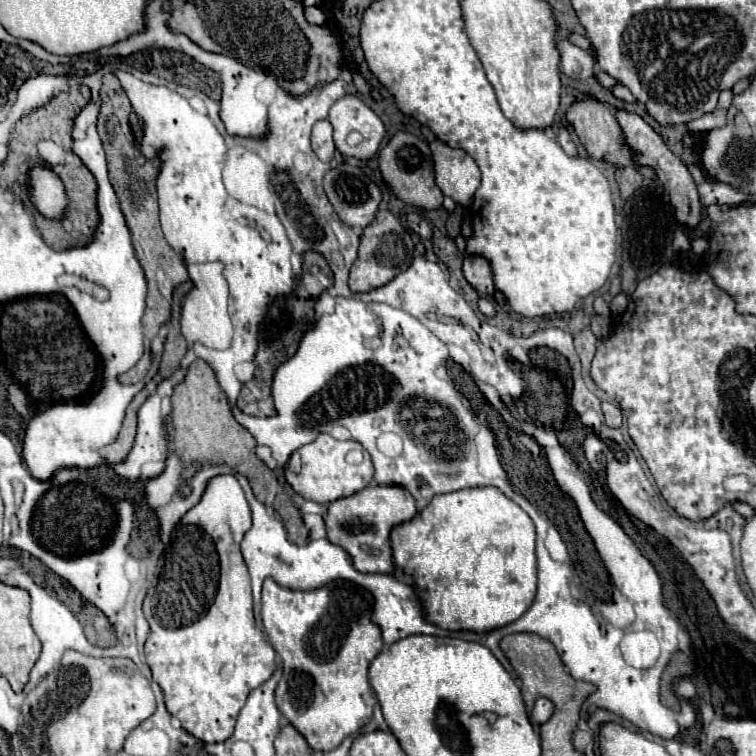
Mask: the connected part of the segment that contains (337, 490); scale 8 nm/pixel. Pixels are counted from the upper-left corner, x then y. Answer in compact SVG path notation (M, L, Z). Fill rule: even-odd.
M319 433L319 437L297 449L301 459L299 471L285 467L287 483L299 493L303 499L315 503L331 503L341 497L349 497L361 489L365 489L373 481L373 463L369 453L357 441L339 441L329 433Z

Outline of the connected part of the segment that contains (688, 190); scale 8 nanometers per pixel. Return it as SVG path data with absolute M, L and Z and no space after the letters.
M617 109L617 123L621 125L625 143L633 151L633 161L639 165L649 165L655 169L663 189L667 191L667 195L671 199L671 205L675 207L677 221L685 223L687 227L695 227L701 221L701 203L699 203L699 195L697 195L697 185L695 185L689 169L683 165L683 161L677 155L673 155L669 151L663 137L659 133L655 133L655 129L651 125L647 125L647 121L643 121L643 117L639 117L637 113Z

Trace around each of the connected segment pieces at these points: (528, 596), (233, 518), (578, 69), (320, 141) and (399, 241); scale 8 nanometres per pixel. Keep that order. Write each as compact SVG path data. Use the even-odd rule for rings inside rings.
M471 487L435 495L411 521L391 529L391 549L393 557L397 553L395 565L413 579L413 591L419 597L425 619L441 629L487 633L517 621L535 599L535 525L531 517L497 487Z
M233 475L213 477L209 481L203 497L201 497L201 501L175 527L173 537L171 537L171 545L165 549L165 553L161 555L159 565L157 565L157 585L153 587L153 591L149 591L149 595L145 597L145 605L143 605L145 619L149 621L149 627L151 627L151 635L149 635L147 643L145 643L145 659L147 659L147 663L149 663L151 671L153 671L153 681L157 681L159 687L163 689L167 711L173 717L179 719L181 727L187 733L191 733L193 737L201 739L203 743L221 743L221 741L229 739L233 735L233 729L235 729L235 719L237 719L241 707L247 701L247 695L253 689L257 689L259 685L263 685L263 681L267 681L273 675L273 671L275 671L275 651L273 651L271 643L267 641L267 637L263 635L263 631L255 625L253 601L251 601L251 579L249 579L247 565L245 565L241 549L239 549L239 543L241 543L241 539L243 539L243 535L247 533L249 527L251 527L251 511L249 511L249 505L245 501L243 489L239 487L237 479Z
M559 41L559 55L561 55L561 71L567 77L585 79L593 75L595 61L589 51L583 51L569 41Z
M317 121L313 125L313 133L311 133L311 147L315 151L315 155L329 163L333 159L335 153L335 143L333 143L333 127L329 121Z
M377 211L375 219L371 221L371 225L365 227L361 235L359 255L349 273L349 289L355 293L365 293L383 287L387 281L407 271L411 261L413 261L411 233L401 225L401 221L391 211Z

